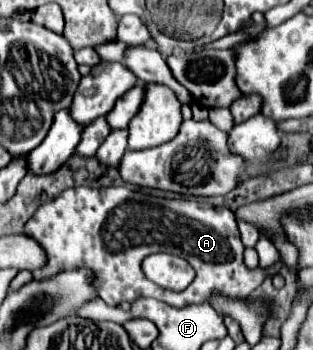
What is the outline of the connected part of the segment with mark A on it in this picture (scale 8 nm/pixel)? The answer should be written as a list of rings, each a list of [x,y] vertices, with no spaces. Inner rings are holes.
[[[68,188],[52,202],[42,204],[26,224],[26,234],[38,240],[48,254],[46,268],[34,270],[36,280],[52,278],[64,270],[88,268],[94,274],[94,290],[108,304],[134,302],[140,296],[162,300],[170,306],[188,306],[206,302],[212,292],[230,298],[248,298],[268,276],[280,272],[282,264],[276,262],[268,268],[246,268],[244,246],[240,240],[234,212],[226,206],[210,206],[196,200],[168,200],[144,196],[130,188]],[[140,250],[168,250],[170,254],[184,256],[196,270],[194,282],[182,290],[162,290],[140,274]]]

